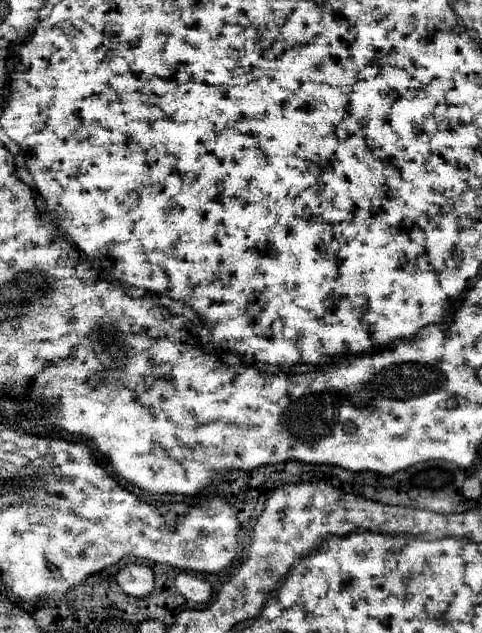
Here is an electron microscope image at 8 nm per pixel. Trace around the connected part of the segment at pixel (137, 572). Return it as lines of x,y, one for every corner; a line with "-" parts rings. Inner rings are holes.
130,564
120,568
116,580
122,592
134,598
146,598
154,590
154,572
142,564

